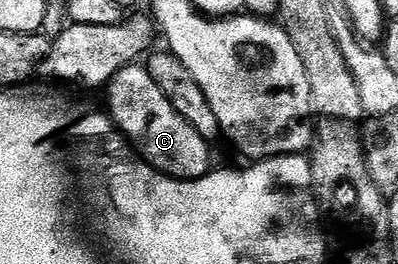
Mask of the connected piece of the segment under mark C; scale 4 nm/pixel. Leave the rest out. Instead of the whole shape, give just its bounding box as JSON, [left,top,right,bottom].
[105,64,211,181]

